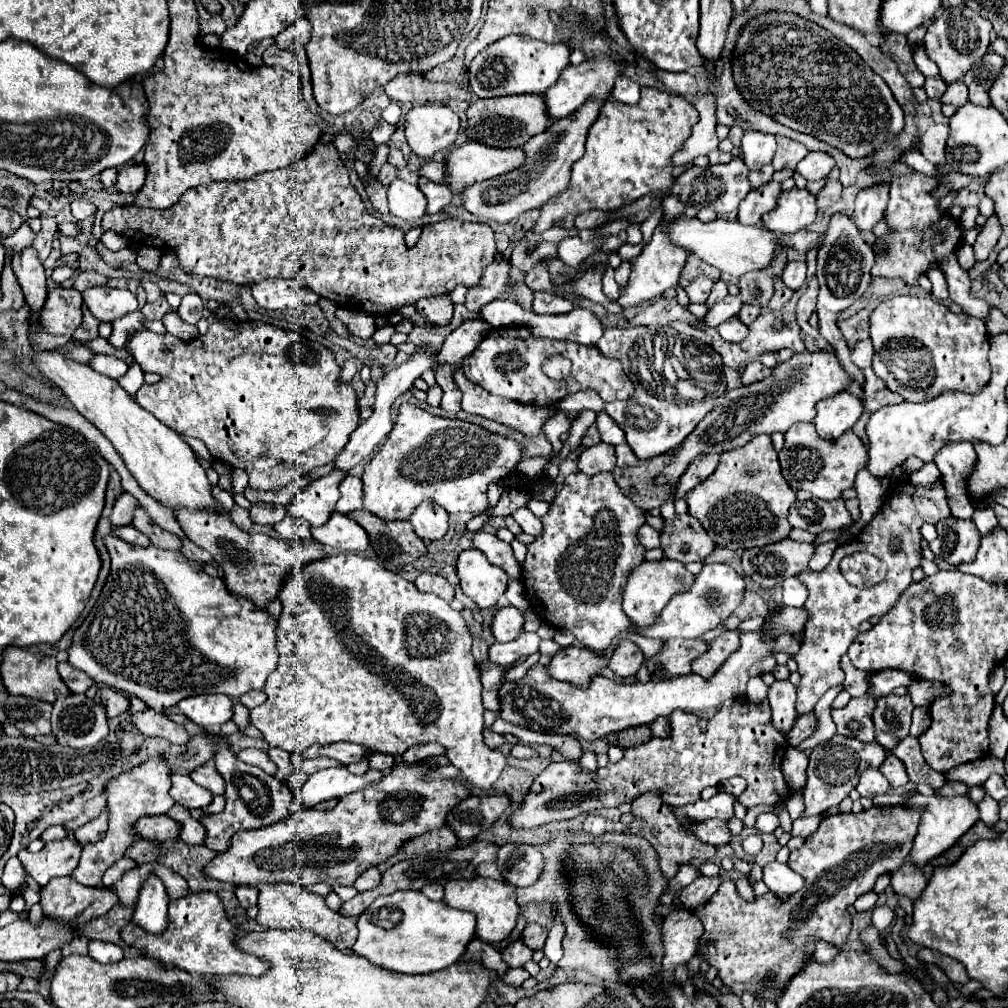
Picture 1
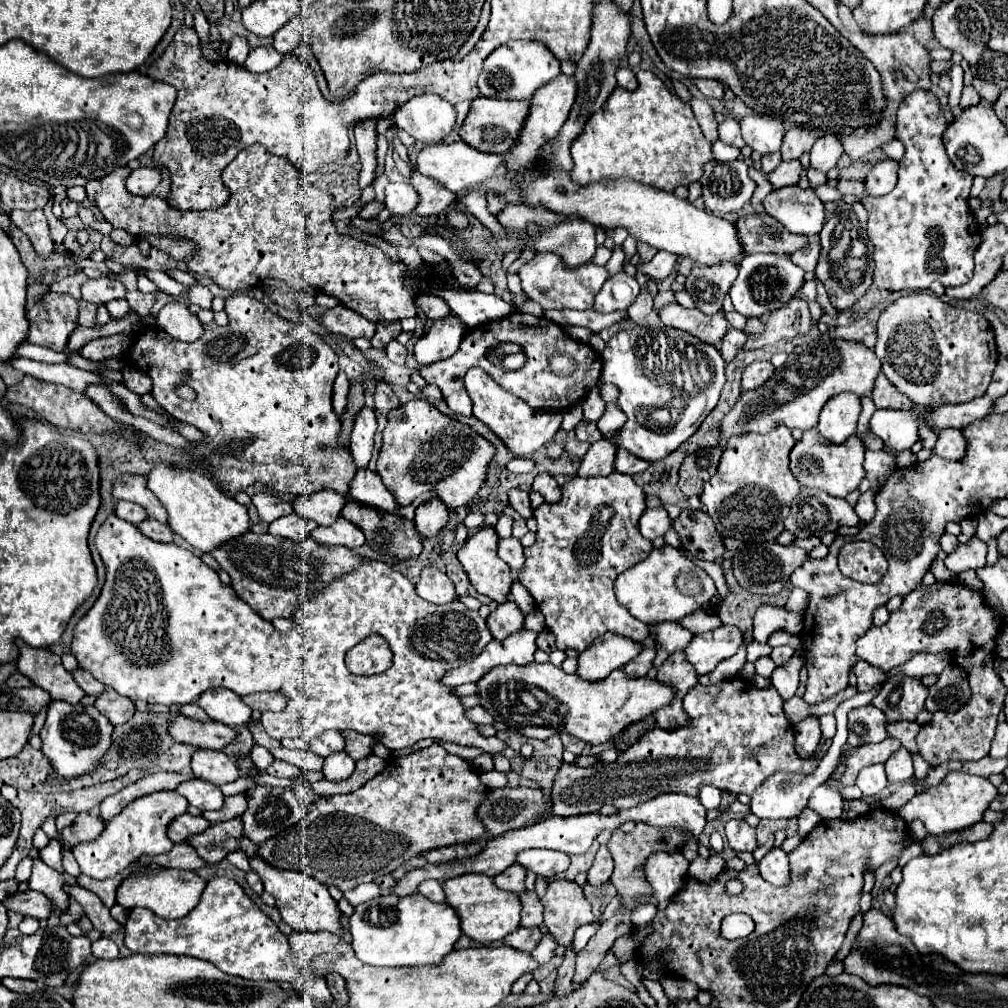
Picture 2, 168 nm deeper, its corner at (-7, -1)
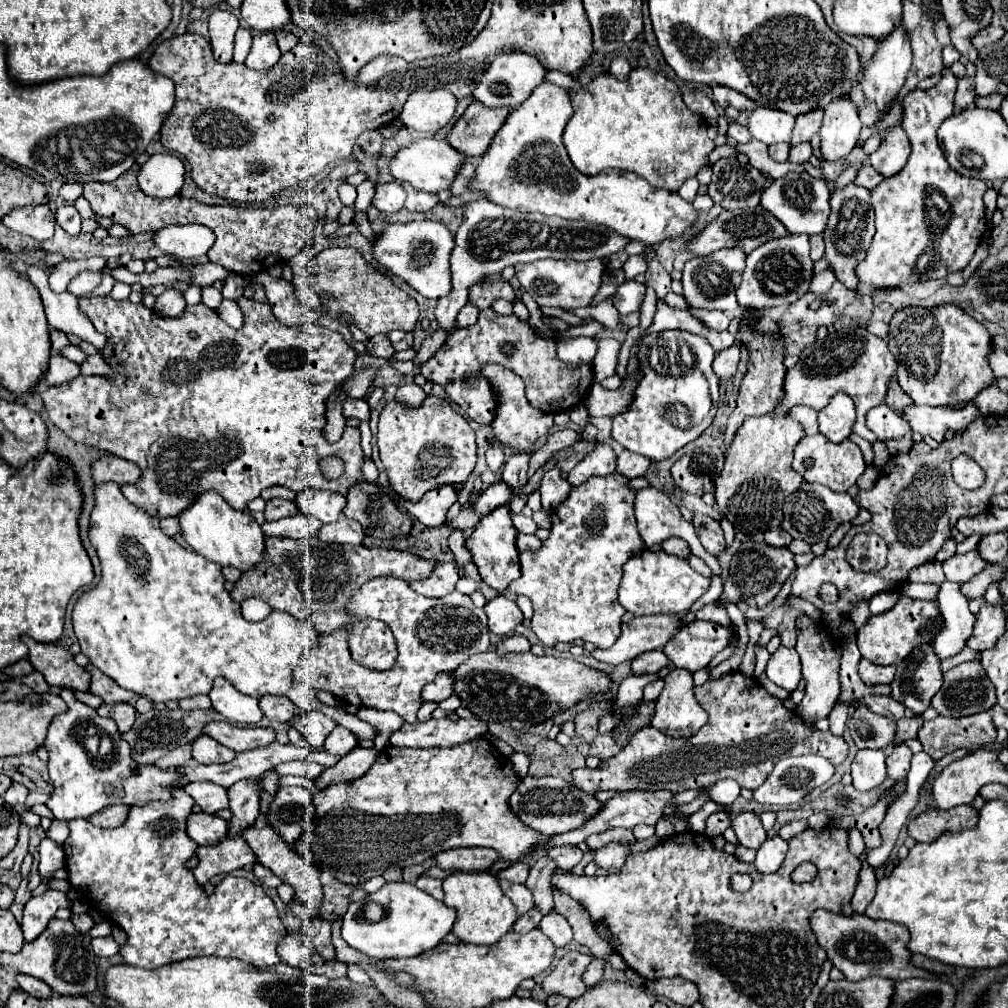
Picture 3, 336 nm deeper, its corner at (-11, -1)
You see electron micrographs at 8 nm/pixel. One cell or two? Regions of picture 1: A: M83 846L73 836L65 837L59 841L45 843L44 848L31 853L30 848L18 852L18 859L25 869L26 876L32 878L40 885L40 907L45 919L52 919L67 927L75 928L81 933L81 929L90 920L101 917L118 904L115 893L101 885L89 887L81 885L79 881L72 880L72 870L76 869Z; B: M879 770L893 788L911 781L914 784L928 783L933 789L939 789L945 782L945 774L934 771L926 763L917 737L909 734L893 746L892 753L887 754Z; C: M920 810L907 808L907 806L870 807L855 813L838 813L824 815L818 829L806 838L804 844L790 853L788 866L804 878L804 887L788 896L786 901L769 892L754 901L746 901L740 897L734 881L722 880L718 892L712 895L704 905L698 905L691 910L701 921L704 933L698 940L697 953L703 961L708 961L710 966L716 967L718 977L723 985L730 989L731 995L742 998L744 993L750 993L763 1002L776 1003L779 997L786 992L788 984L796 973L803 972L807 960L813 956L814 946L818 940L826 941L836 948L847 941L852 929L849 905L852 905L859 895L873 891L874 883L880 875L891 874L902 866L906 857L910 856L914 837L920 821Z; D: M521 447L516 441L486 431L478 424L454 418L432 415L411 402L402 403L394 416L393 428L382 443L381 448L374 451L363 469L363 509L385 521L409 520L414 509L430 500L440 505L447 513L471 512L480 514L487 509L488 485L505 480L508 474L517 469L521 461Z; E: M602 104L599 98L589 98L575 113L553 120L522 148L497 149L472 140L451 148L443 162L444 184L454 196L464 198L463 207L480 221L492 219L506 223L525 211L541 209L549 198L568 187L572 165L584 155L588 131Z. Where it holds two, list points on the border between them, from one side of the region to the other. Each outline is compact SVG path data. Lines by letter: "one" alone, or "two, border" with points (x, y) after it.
A: two, border (70, 876), (55, 876), (40, 887)
B: two, border (890, 754), (893, 754), (903, 764), (909, 780)
C: one
D: one
E: two, border (521, 148), (524, 153), (524, 160), (520, 166), (474, 183), (459, 195)

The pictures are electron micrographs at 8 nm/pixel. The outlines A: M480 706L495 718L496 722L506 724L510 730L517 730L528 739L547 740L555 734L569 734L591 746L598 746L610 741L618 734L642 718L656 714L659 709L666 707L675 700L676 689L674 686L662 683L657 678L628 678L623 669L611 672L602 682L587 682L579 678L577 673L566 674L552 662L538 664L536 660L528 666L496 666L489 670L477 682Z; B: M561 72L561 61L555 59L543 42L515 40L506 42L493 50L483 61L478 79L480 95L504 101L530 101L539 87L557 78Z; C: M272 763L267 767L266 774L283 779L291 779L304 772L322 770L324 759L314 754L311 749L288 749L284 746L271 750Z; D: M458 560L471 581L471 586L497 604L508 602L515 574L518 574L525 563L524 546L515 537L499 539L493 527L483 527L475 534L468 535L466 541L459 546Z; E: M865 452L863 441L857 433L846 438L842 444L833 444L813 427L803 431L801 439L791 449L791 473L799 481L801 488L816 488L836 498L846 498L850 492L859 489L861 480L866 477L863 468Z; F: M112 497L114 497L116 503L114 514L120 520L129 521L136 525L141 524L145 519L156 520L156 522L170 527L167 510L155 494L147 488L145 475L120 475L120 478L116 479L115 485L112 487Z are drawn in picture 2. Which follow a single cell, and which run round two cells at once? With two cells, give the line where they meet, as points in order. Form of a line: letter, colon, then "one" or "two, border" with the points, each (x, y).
A: one
B: one
C: two, border (274, 759), (286, 761), (296, 766), (302, 772)
D: two, border (500, 539), (497, 542), (496, 552), (514, 574)
E: one
F: two, border (115, 500), (127, 499), (137, 503), (144, 509), (146, 518)

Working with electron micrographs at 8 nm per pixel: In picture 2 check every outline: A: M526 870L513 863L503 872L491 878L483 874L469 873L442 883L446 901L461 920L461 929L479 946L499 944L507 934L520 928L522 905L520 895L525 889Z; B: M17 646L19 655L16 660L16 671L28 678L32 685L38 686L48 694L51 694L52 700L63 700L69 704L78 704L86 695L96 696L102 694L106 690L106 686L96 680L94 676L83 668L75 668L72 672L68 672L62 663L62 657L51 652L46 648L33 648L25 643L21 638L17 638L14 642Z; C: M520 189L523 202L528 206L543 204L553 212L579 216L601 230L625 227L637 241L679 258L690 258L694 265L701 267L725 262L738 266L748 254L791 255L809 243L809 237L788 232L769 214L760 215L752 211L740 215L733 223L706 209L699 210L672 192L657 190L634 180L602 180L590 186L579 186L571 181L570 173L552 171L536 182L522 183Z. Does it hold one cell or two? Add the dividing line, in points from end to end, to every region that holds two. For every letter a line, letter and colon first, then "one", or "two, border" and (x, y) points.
A: two, border (493, 878), (492, 881), (502, 889), (519, 895)
B: two, border (71, 672), (70, 674), (74, 681), (83, 690), (85, 695)
C: two, border (735, 223), (734, 226), (738, 232), (738, 237), (745, 254)

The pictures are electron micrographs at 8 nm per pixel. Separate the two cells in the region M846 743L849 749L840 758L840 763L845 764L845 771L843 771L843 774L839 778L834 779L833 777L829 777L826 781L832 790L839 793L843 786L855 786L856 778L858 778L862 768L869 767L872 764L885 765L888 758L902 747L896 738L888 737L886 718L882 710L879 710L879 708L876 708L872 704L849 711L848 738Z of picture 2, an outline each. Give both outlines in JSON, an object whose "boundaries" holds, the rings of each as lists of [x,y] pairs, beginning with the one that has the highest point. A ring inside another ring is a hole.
{"boundaries":[[[[870,704],[849,711],[846,740],[849,747],[879,743],[887,737],[886,718],[882,710]]],[[[887,737],[879,743],[870,743],[867,745],[849,747],[843,757],[840,758],[840,763],[845,764],[843,774],[834,779],[829,777],[826,781],[832,790],[841,792],[843,786],[855,786],[856,778],[862,768],[871,766],[872,764],[884,764],[888,758],[901,749],[901,744],[896,738]]]]}

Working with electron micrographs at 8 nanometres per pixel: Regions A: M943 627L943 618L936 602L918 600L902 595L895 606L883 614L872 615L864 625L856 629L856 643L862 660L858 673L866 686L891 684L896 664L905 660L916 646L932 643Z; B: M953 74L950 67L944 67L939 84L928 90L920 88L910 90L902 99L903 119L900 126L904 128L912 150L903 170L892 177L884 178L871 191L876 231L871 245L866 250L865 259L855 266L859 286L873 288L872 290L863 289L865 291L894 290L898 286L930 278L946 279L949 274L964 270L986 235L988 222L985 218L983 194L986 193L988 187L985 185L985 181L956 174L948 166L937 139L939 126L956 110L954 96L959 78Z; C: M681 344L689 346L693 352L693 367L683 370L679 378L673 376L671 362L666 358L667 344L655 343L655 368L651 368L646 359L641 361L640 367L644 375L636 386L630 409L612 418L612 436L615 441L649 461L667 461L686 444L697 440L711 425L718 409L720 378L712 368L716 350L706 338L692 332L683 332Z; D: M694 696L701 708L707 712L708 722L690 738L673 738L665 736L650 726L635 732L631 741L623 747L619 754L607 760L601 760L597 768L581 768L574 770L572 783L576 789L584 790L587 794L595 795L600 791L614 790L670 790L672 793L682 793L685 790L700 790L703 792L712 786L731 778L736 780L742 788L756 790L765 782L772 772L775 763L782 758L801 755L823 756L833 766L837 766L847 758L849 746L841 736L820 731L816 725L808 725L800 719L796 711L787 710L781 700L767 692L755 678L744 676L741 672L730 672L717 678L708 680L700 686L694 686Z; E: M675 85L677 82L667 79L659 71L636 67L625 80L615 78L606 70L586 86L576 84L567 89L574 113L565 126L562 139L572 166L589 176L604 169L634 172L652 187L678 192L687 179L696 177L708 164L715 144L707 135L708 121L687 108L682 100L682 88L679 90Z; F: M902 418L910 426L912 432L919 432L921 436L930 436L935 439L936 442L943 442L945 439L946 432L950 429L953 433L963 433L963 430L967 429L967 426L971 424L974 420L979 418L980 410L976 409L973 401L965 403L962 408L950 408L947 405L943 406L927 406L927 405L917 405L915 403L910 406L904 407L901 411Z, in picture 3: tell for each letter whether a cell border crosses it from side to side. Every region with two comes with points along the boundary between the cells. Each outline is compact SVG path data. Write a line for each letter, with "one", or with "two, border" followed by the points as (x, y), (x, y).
A: two, border (862, 659), (866, 658), (880, 665), (890, 663), (895, 665)
B: one
C: one
D: one
E: one
F: one

